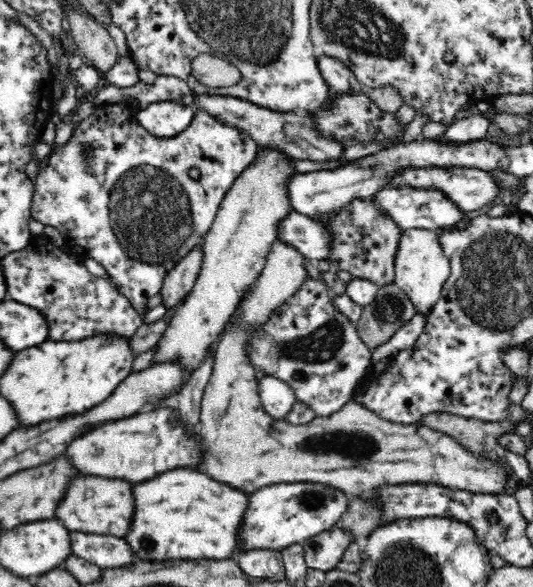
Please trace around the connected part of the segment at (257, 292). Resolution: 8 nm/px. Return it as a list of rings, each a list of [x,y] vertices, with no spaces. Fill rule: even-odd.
[[[276,239],[271,245],[262,273],[251,287],[250,294],[240,304],[232,327],[222,333],[220,341],[215,344],[213,370],[208,385],[204,388],[200,410],[199,435],[205,451],[201,471],[209,475],[209,478],[245,494],[283,482],[324,484],[341,490],[350,497],[364,496],[383,485],[405,483],[435,483],[450,489],[466,490],[473,495],[511,492],[516,483],[503,459],[492,462],[479,456],[476,458],[475,454],[466,450],[452,436],[432,430],[420,422],[402,425],[386,421],[357,401],[346,402],[335,414],[316,416],[304,425],[294,425],[285,419],[274,419],[265,412],[260,401],[257,372],[247,357],[247,338],[251,336],[249,328],[261,328],[265,322],[269,322],[271,314],[275,314],[279,306],[301,288],[301,284],[309,278],[305,259],[305,255],[297,249]]]

